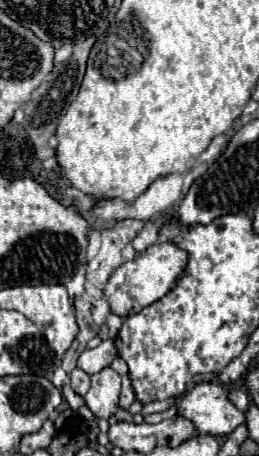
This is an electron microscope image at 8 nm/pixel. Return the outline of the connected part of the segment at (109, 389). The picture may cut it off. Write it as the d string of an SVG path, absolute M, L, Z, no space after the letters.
M104 368L92 376L92 386L84 396L86 406L98 416L108 420L118 410L120 376L112 368Z

